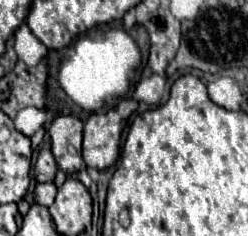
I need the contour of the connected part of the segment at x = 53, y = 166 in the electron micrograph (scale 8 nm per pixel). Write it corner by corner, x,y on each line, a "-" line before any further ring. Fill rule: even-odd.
41,149
35,161
35,167
33,167
35,179
39,183
49,183
55,179
55,173
57,173
57,163
55,163
51,149

